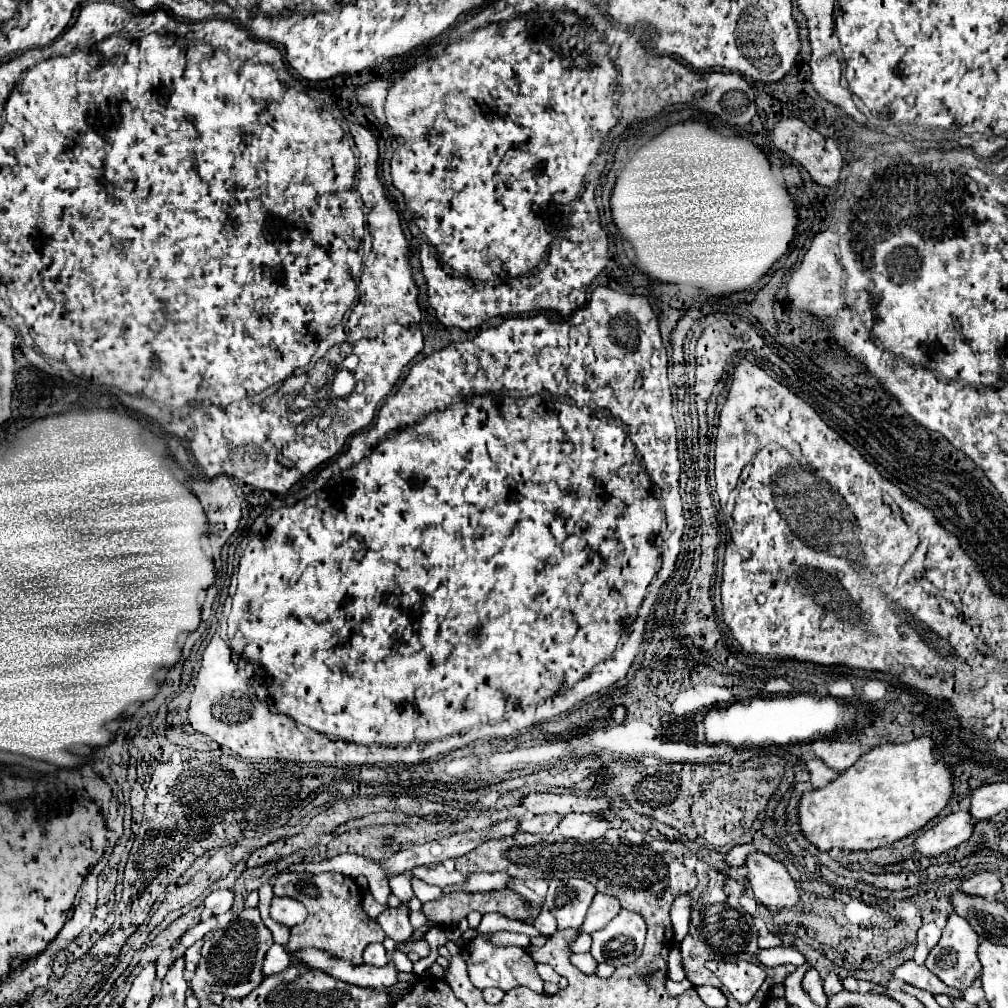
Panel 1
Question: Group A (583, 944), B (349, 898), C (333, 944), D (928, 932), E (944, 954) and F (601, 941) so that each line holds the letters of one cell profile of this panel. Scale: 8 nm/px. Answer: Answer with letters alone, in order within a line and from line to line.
A
B C
D
E
F

